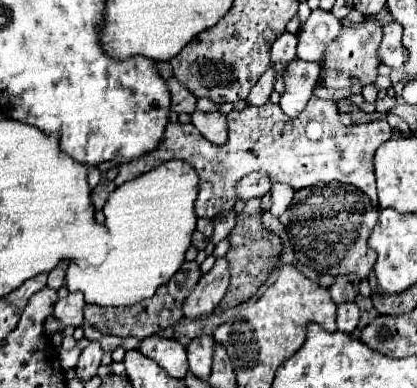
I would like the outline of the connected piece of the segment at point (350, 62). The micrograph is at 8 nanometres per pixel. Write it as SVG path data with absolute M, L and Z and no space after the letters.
M365 18L355 28L343 28L337 40L325 50L325 60L323 60L325 68L321 72L321 82L329 88L349 88L349 78L357 76L361 78L363 86L371 84L377 76L377 66L379 66L377 48L379 48L381 36L383 36L383 28L377 26L373 18Z

